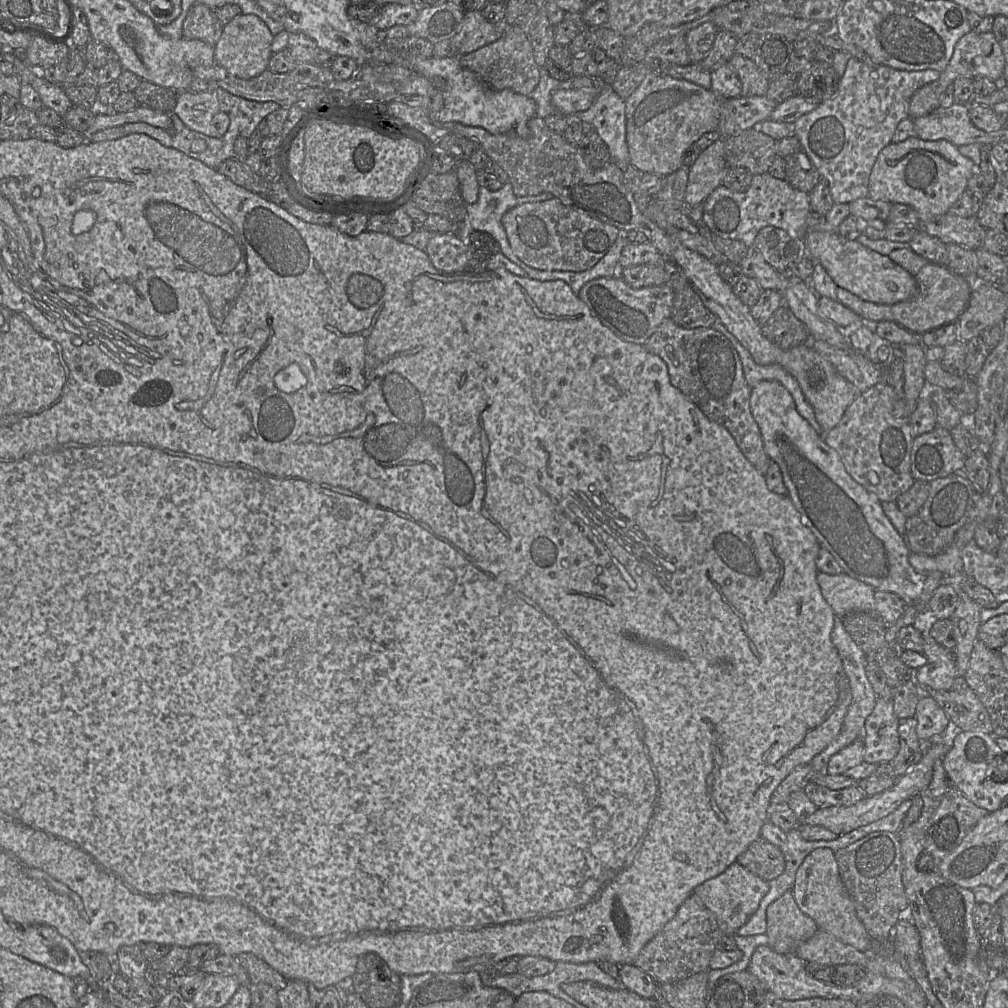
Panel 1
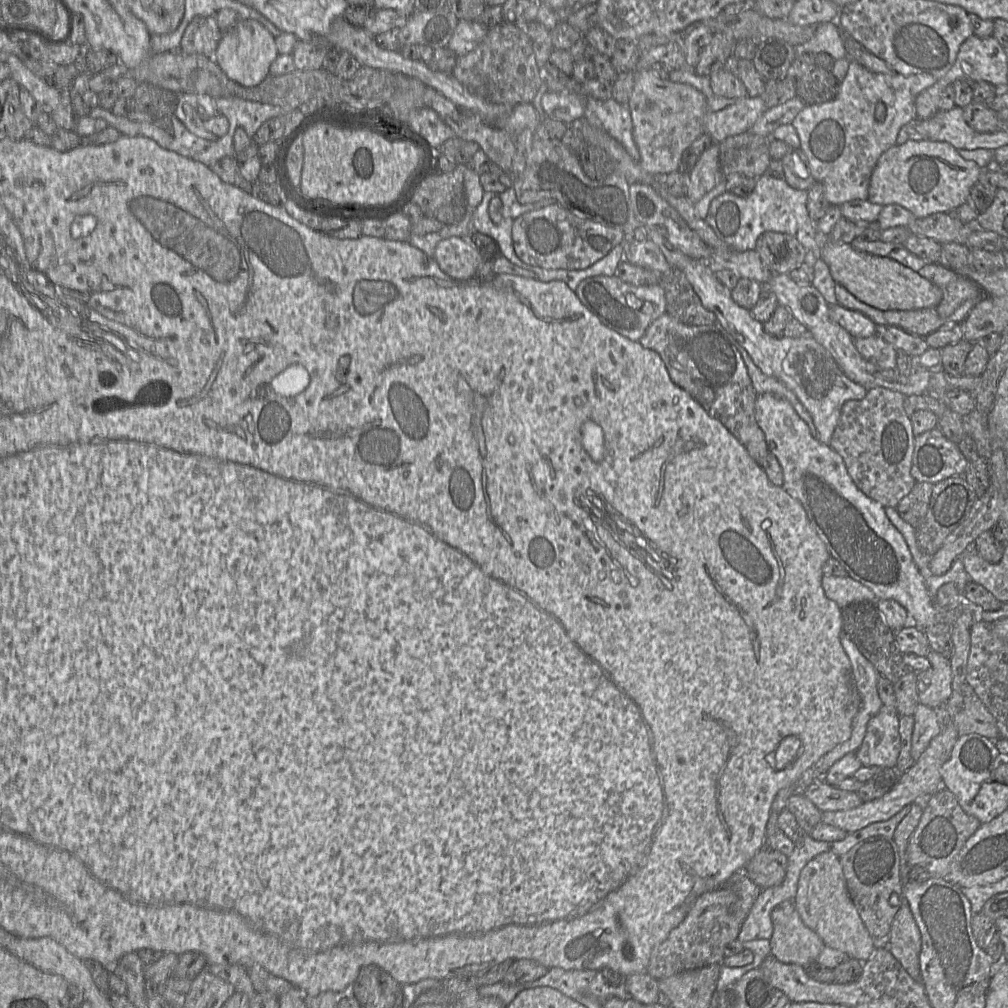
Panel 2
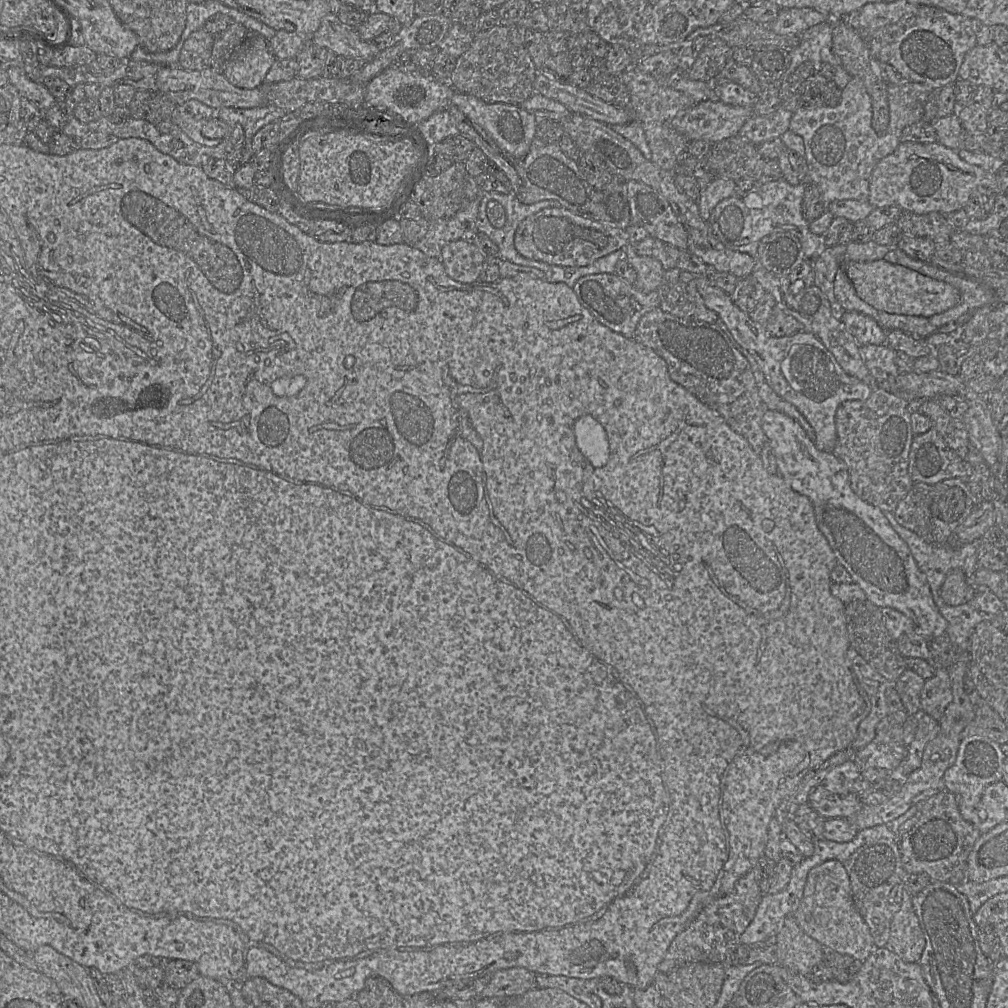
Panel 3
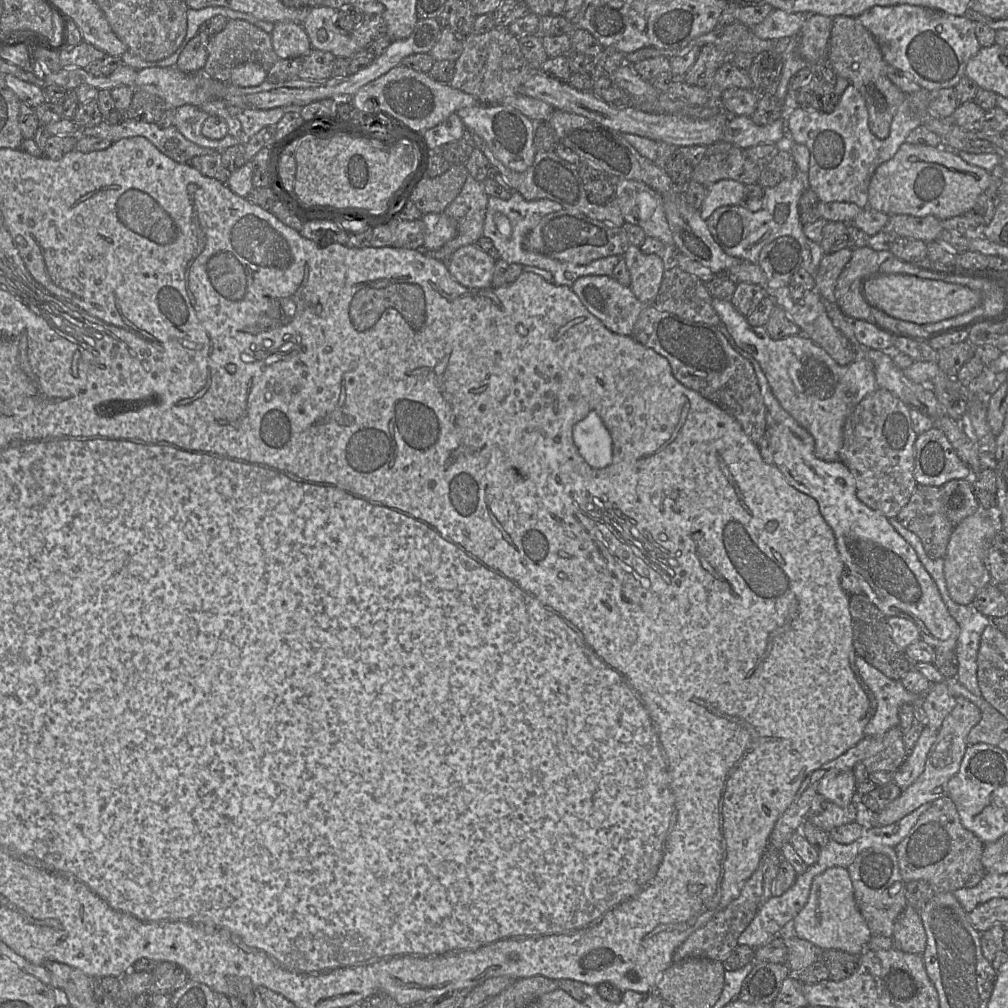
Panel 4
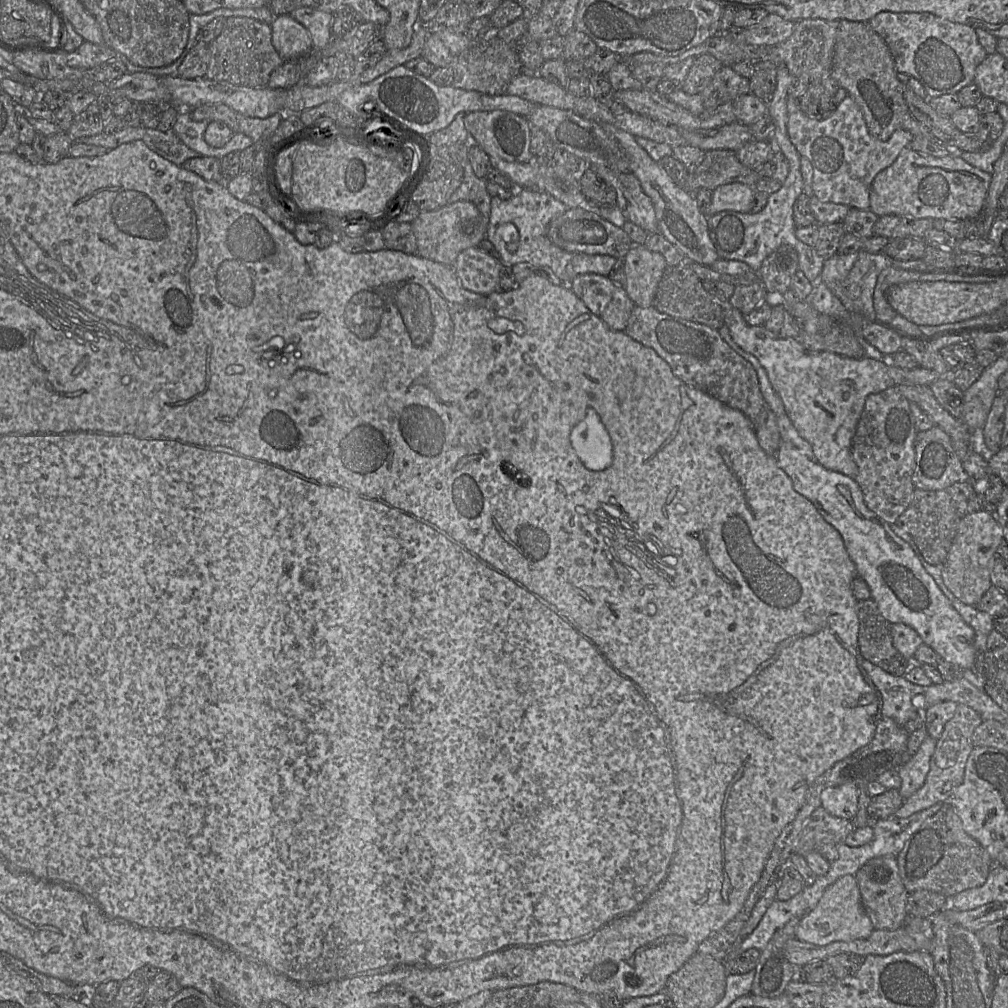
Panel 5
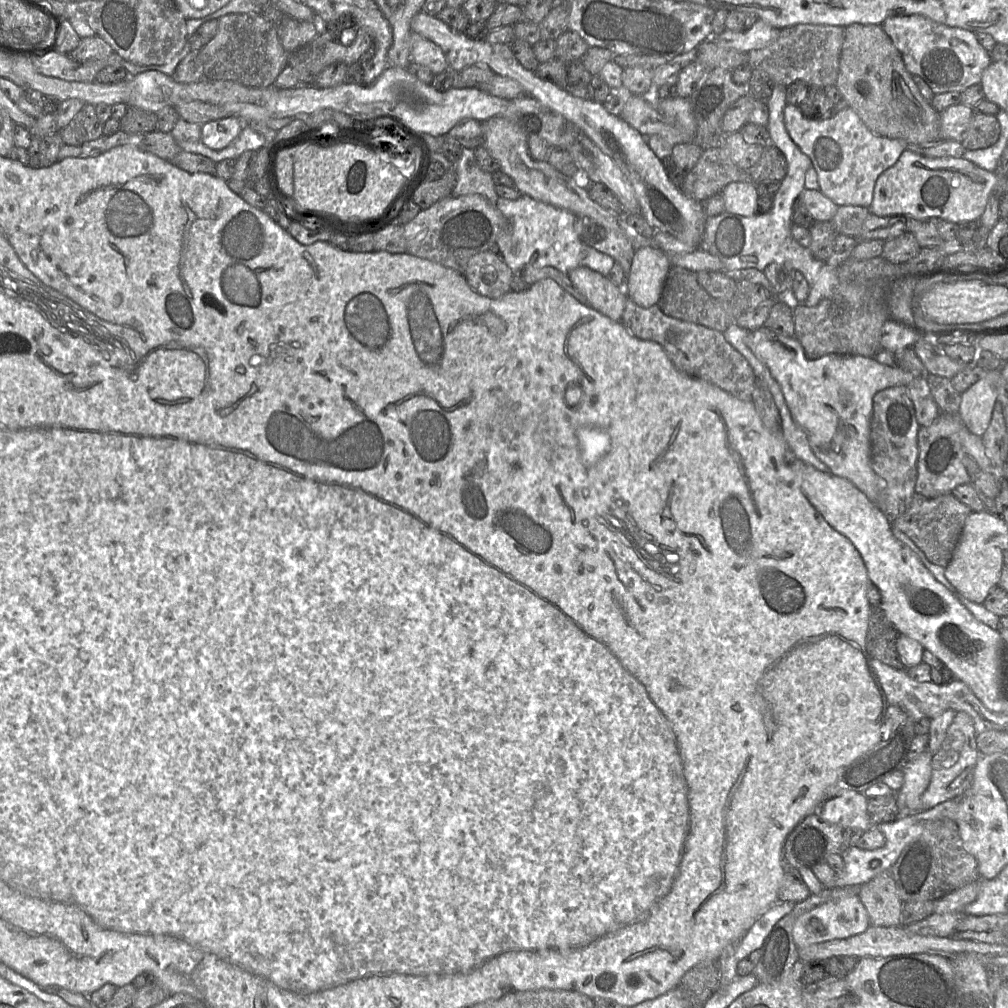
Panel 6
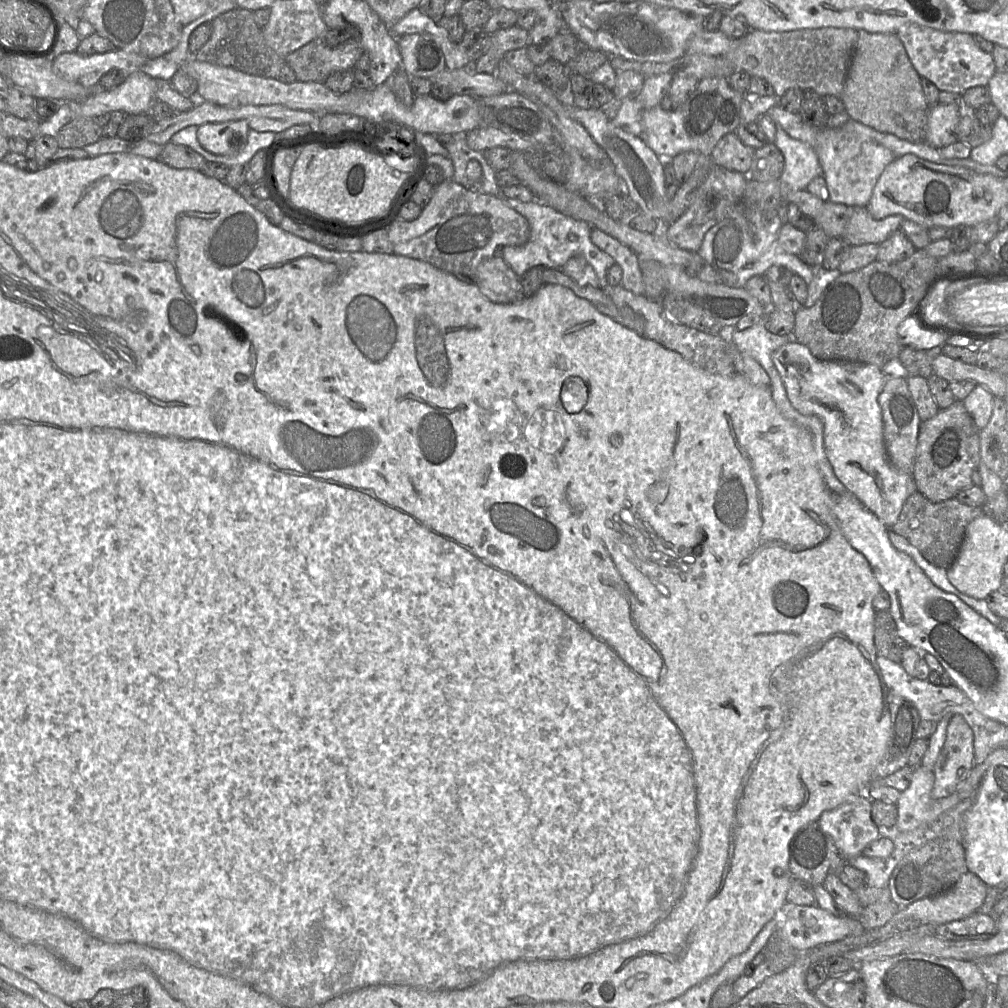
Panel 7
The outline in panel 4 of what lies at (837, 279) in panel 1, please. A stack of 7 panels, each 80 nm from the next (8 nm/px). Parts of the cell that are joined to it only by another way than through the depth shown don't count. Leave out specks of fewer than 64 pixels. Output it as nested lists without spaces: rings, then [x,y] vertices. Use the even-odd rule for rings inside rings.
[[[876,274],[864,281],[863,296],[875,306],[896,319],[916,324],[935,323],[964,314],[979,305],[982,295],[966,286],[912,275]]]

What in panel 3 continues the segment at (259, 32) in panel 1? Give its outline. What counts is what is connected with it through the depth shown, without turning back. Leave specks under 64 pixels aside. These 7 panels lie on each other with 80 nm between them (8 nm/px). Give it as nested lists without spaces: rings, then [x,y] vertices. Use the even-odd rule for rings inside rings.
[[[249,33],[229,57],[223,74],[236,87],[259,88],[275,60],[269,41],[259,33]]]

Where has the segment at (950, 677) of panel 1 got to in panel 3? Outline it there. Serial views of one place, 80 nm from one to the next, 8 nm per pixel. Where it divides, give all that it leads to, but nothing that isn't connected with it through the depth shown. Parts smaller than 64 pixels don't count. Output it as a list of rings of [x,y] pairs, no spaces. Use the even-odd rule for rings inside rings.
[[[936,667],[935,675],[925,680],[921,691],[921,711],[939,722],[952,699],[949,669]]]

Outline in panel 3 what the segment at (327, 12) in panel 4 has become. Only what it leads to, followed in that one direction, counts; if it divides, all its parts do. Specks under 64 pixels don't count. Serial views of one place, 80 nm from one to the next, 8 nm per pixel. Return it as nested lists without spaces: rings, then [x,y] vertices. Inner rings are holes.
[[[335,13],[323,17],[318,30],[309,39],[344,58],[369,62],[380,52],[373,42],[362,40],[356,28],[343,24]]]

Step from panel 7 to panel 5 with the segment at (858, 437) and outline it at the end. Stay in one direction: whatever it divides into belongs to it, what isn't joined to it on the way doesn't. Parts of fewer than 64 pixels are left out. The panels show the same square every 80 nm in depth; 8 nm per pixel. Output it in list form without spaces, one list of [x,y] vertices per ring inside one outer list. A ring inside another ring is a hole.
[[[726,306],[725,323],[733,341],[746,352],[754,355],[766,370],[770,383],[783,402],[785,411],[801,437],[808,441],[817,462],[824,468],[842,473],[855,479],[858,467],[851,454],[852,441],[864,409],[866,398],[898,385],[930,385],[940,378],[933,370],[918,366],[903,369],[888,361],[868,357],[849,358],[832,352],[810,352],[796,338],[775,338],[764,325],[751,326],[736,308]]]

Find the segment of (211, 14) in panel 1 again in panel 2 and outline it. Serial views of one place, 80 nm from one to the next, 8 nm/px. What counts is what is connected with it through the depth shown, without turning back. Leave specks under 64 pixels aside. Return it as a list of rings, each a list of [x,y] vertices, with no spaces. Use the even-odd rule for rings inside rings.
[[[197,16],[186,27],[180,50],[187,54],[200,54],[214,58],[221,37],[222,32],[214,16]]]

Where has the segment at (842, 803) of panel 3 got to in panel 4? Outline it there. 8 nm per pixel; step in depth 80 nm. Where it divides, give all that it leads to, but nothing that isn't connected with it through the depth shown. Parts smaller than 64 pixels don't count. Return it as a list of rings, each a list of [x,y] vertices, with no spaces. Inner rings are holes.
[[[817,793],[812,799],[807,819],[829,833],[835,827],[854,822],[856,815],[855,802],[841,807]]]

